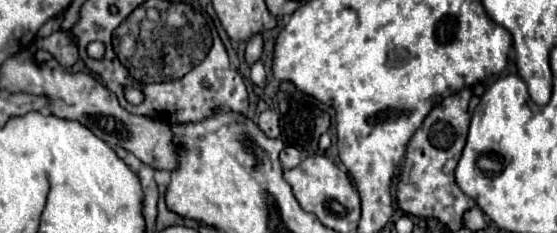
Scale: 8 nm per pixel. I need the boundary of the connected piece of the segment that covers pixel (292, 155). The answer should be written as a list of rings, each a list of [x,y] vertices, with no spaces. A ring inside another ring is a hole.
[[[287,146],[286,147],[286,155],[285,148],[281,151],[279,155],[280,162],[284,168],[284,170],[292,169],[301,162],[300,148],[296,148],[296,146]]]

